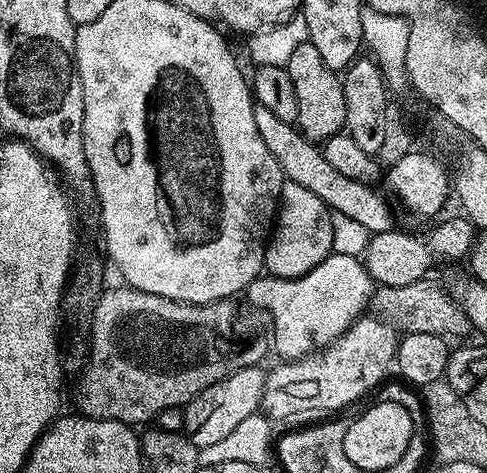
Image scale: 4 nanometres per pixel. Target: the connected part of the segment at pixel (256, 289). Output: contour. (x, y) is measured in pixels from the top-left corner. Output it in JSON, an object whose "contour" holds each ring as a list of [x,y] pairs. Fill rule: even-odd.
{"contour":[[[332,252],[310,272],[297,278],[286,279],[271,276],[255,278],[248,285],[246,297],[248,297],[249,307],[257,306],[258,309],[268,313],[268,318],[272,321],[270,342],[274,350],[281,354],[279,357],[284,360],[295,360],[305,358],[307,354],[315,354],[316,351],[323,350],[325,346],[340,338],[356,322],[357,318],[367,311],[372,295],[375,294],[375,287],[376,283],[359,257]]]}

